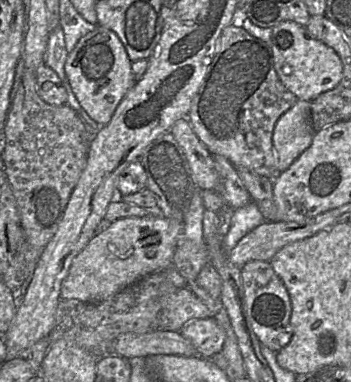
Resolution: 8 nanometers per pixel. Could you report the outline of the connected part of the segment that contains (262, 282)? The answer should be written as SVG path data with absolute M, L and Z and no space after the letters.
M249 261L240 267L240 272L248 322L262 344L279 351L289 338L291 300L287 288L269 261Z

